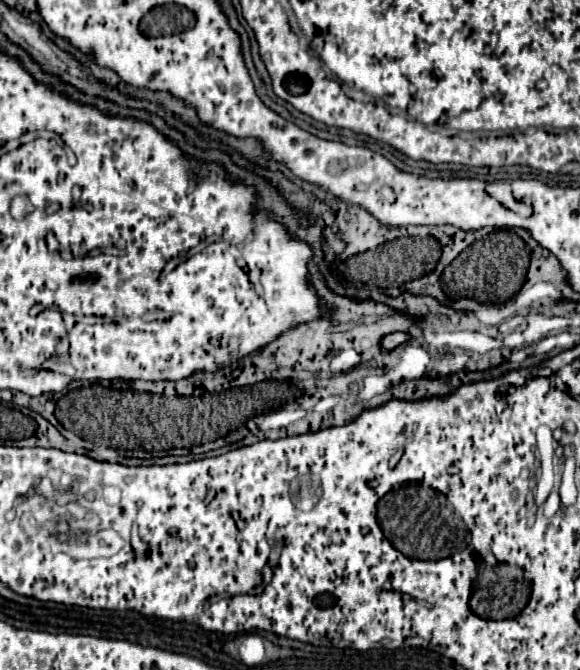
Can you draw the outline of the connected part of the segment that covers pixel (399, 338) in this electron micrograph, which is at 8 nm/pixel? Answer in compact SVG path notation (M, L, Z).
M394 332L394 334L390 334L390 336L386 336L386 338L382 340L382 346L388 348L388 350L392 350L392 348L400 346L402 342L406 342L406 340L408 340L408 334L404 334L404 332Z

